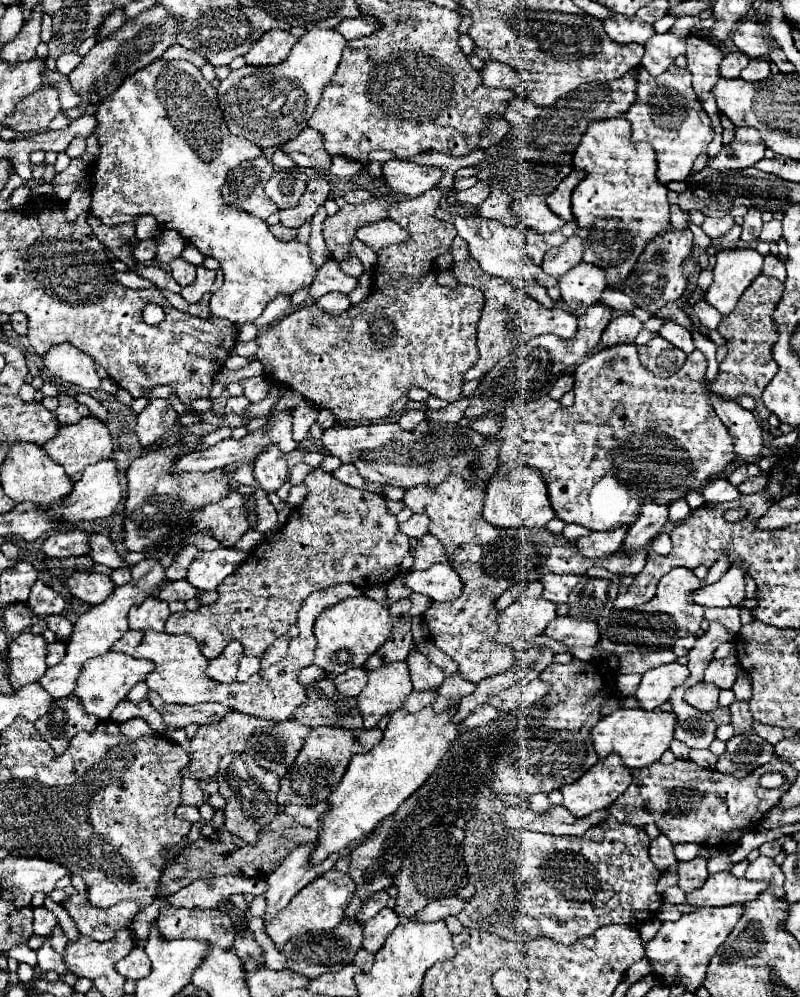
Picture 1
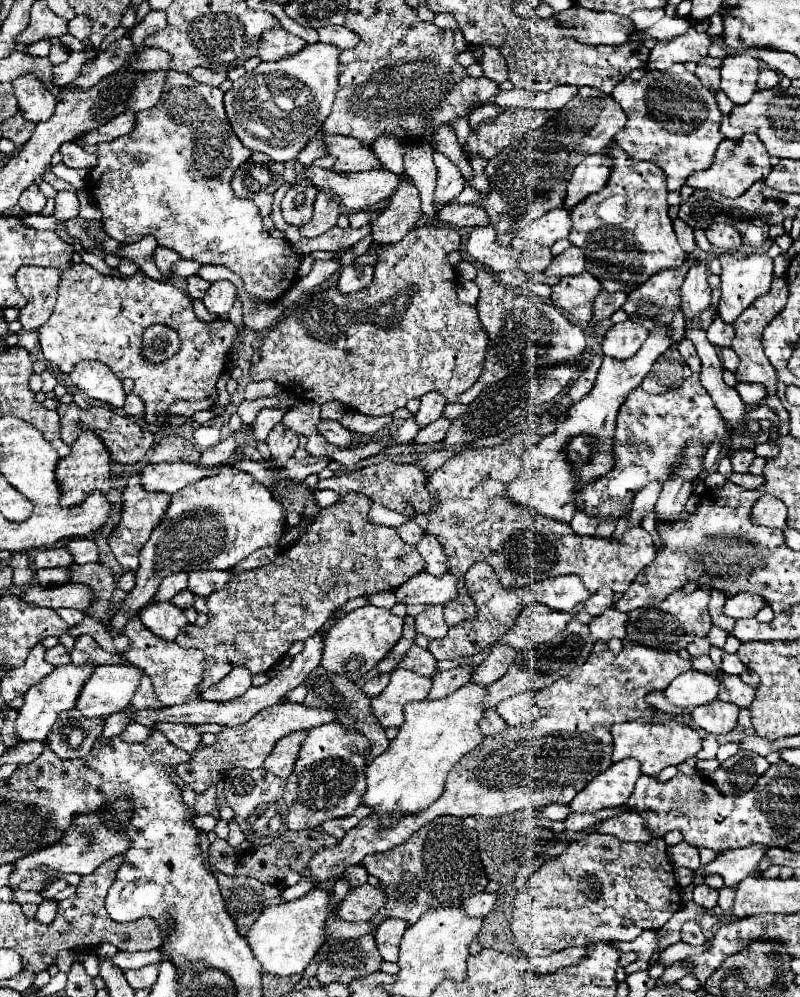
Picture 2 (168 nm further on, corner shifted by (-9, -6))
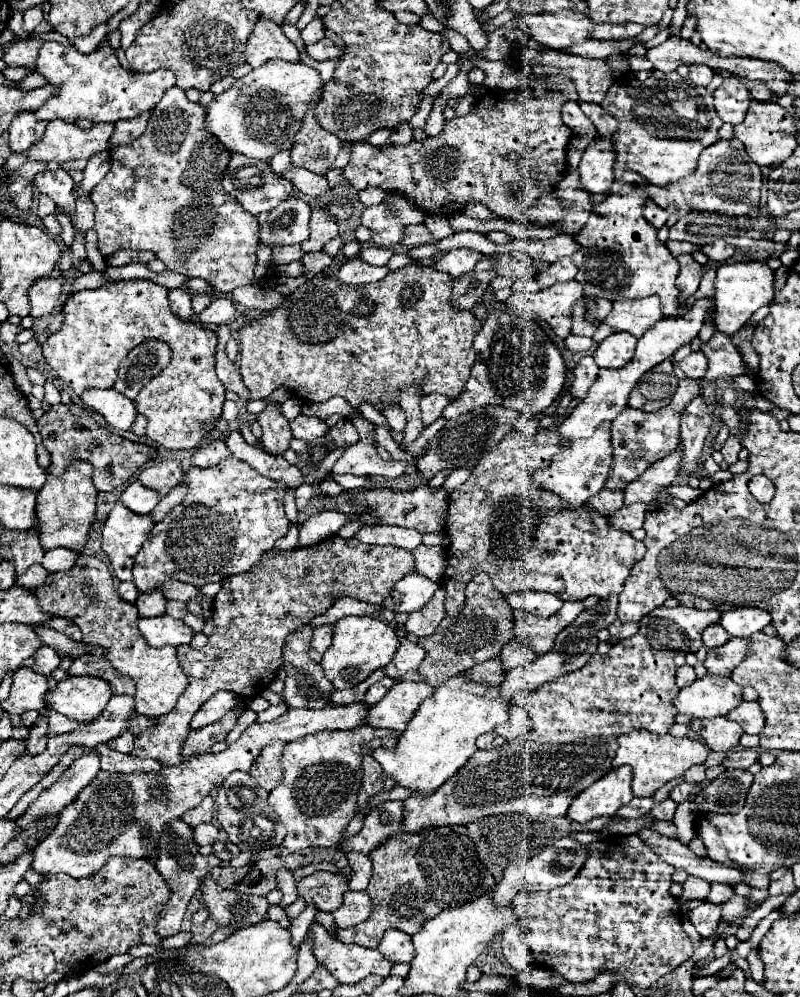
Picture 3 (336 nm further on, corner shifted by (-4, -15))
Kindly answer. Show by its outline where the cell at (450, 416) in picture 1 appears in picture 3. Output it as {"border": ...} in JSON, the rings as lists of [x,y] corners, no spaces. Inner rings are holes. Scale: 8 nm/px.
{"border":[[[357,410],[351,416],[353,426],[357,428],[361,440],[347,448],[343,456],[335,462],[331,474],[355,474],[355,476],[381,475],[387,479],[395,478],[405,472],[405,461],[384,461],[377,453],[377,440],[373,434],[375,424],[365,420]]]}

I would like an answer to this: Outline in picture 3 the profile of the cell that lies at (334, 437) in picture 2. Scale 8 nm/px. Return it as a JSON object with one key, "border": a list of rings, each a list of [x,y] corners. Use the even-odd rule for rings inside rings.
{"border":[[[303,414],[289,420],[289,428],[293,438],[301,438],[301,440],[315,440],[317,436],[325,436],[327,432],[327,424],[323,420],[303,416]]]}

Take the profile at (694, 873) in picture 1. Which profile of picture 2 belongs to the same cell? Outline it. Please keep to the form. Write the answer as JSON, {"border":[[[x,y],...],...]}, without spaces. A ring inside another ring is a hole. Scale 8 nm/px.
{"border":[[[700,883],[694,887],[694,901],[706,909],[716,907],[716,899],[718,899],[718,891],[708,887],[706,883]]]}

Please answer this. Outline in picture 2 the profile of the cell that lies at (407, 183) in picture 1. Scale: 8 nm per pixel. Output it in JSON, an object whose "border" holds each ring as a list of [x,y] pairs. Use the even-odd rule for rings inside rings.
{"border":[[[310,167],[306,171],[306,177],[312,181],[314,187],[334,191],[348,211],[366,211],[366,207],[372,207],[378,201],[388,199],[398,189],[404,175],[406,173],[396,175],[386,169],[350,175],[338,175],[332,169],[320,167]]]}

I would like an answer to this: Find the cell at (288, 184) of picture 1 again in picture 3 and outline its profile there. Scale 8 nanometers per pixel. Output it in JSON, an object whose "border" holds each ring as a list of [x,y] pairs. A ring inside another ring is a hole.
{"border":[[[299,198],[281,202],[267,214],[267,222],[259,224],[259,244],[285,246],[301,244],[309,238],[311,208]]]}

